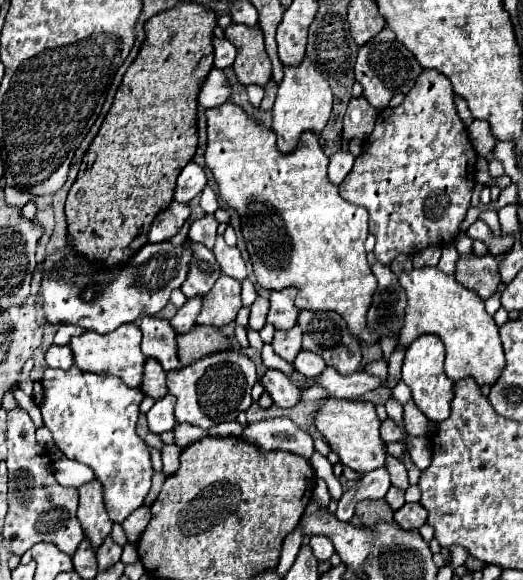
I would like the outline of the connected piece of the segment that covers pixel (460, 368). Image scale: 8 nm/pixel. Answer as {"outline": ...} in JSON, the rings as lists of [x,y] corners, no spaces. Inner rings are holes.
{"outline":[[[431,266],[413,268],[411,272],[403,270],[399,284],[407,292],[407,310],[397,348],[407,348],[421,334],[437,334],[447,350],[445,372],[451,380],[471,376],[479,386],[493,384],[505,366],[505,356],[497,326],[493,316],[485,312],[483,300],[465,286],[459,286],[453,276],[447,276]]]}

